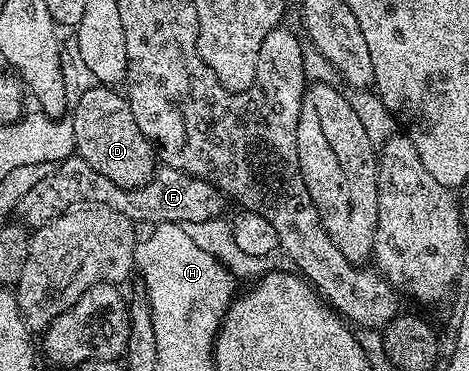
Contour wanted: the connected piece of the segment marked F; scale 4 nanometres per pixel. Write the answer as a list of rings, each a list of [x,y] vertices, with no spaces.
[[[75,154],[61,161],[54,167],[52,174],[48,174],[48,178],[40,178],[40,182],[36,182],[36,186],[32,186],[32,190],[28,190],[24,198],[20,198],[16,216],[27,229],[33,230],[43,228],[71,208],[88,204],[102,204],[106,208],[116,210],[116,214],[124,214],[124,218],[134,221],[135,225],[153,226],[217,220],[223,215],[222,211],[225,210],[226,204],[228,205],[228,200],[215,184],[165,166],[159,167],[154,177],[144,186],[116,186],[116,182],[104,178],[100,170],[92,170],[88,162],[84,162]]]

